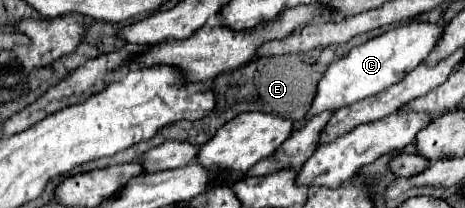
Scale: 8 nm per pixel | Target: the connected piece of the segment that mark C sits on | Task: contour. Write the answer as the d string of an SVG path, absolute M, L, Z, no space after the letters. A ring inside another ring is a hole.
M409 24L409 26L399 26L395 30L389 30L377 38L367 40L361 46L355 46L345 58L333 62L327 72L323 74L319 86L317 86L317 96L307 112L307 116L303 118L303 124L309 122L313 116L329 110L341 110L345 106L351 106L359 100L371 98L375 94L379 94L381 90L389 88L391 84L403 80L403 76L417 68L427 54L433 50L437 38L441 36L441 26L435 24Z

